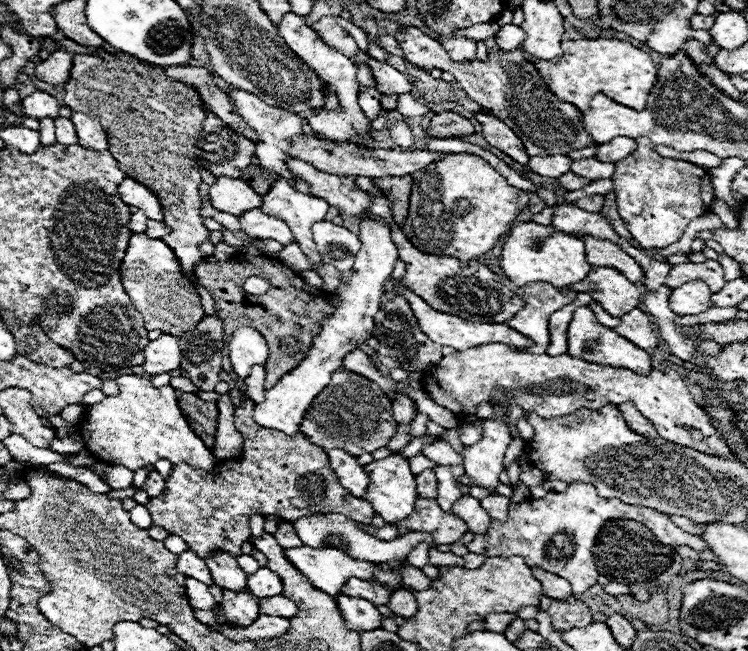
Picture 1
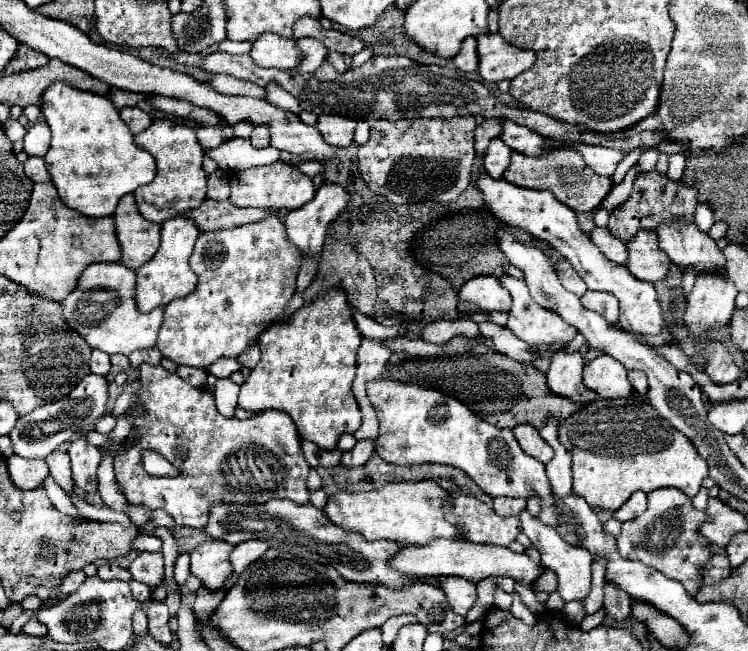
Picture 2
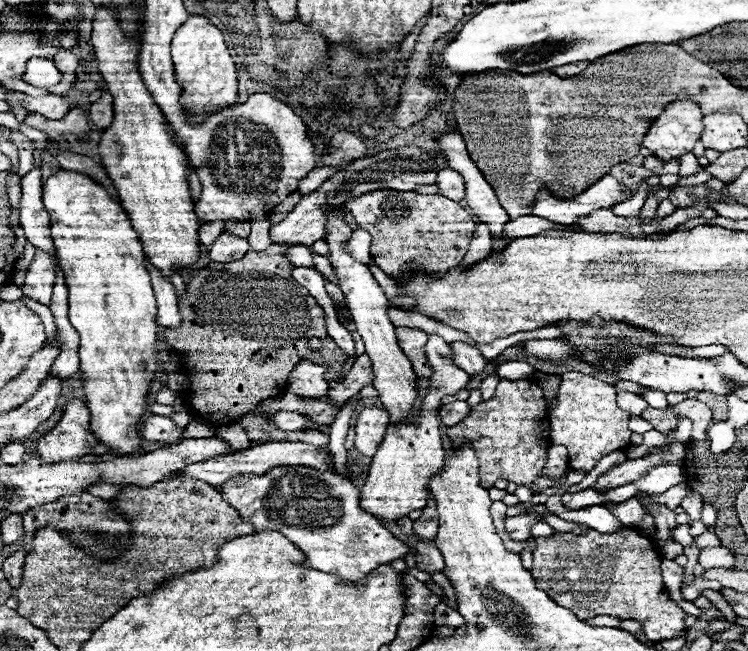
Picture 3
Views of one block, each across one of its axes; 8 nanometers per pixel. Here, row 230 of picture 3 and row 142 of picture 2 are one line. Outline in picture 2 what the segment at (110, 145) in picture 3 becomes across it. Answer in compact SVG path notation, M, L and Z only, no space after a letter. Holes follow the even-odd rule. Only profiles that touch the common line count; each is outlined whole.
M156 118L152 126L144 130L142 134L138 134L134 140L140 148L146 148L154 156L156 166L158 166L156 178L150 184L140 186L134 192L138 212L146 220L162 224L168 218L174 218L174 216L186 214L192 208L198 208L206 200L206 172L202 170L204 150L200 148L196 140L194 128L180 124L176 120Z

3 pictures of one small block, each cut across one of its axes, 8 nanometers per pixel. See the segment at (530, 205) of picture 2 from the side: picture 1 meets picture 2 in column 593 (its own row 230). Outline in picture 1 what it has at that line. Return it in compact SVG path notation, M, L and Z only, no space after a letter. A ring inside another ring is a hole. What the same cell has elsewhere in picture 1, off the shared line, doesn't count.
M260 208L246 210L244 214L238 216L238 220L240 220L242 232L248 234L250 238L260 238L260 240L272 238L272 240L280 242L282 246L290 244L292 238L294 238L290 228L282 220L266 216L264 212L260 212Z

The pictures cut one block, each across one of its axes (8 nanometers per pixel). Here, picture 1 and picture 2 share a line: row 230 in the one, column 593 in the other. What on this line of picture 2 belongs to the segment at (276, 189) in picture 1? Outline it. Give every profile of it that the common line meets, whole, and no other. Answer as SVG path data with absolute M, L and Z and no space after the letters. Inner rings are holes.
M588 290L580 300L582 300L584 308L602 314L608 322L612 322L612 324L618 322L618 300L612 294Z

